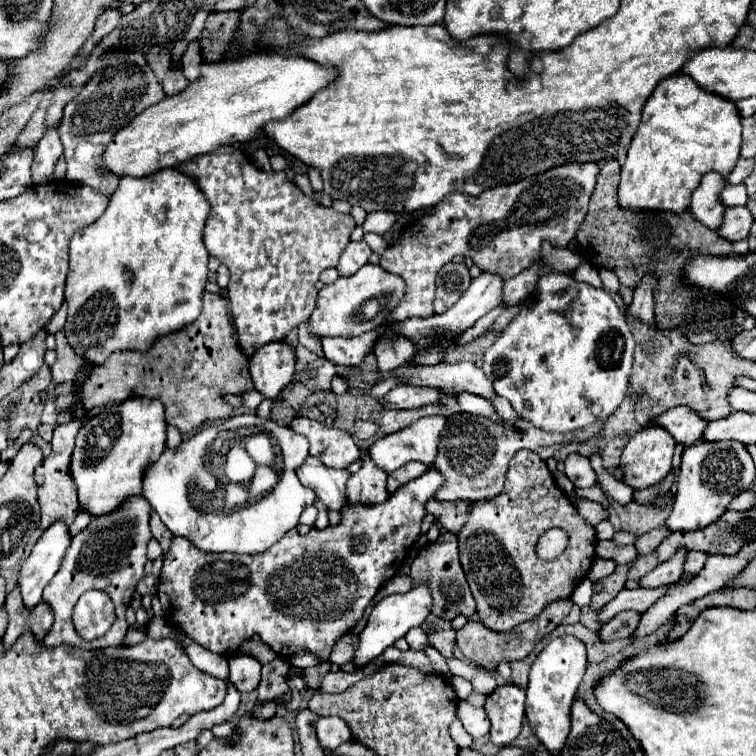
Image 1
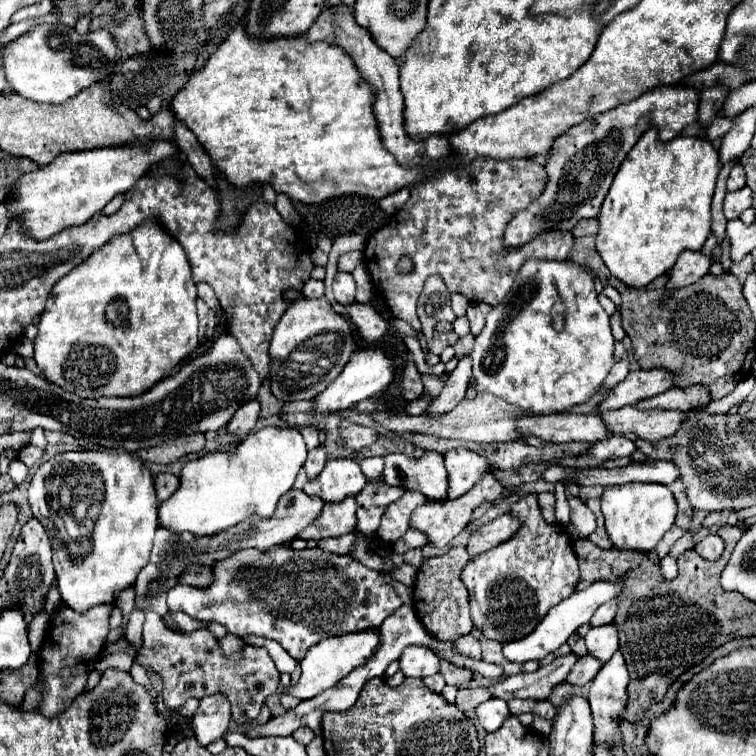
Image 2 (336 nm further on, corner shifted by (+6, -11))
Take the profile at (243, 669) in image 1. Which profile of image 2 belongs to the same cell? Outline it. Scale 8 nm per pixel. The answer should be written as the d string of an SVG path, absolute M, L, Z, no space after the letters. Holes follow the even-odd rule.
M212 694L200 700L200 708L194 714L192 724L194 724L194 732L198 732L196 740L202 746L208 746L210 742L224 736L232 718L230 710L232 710L230 702L224 694Z

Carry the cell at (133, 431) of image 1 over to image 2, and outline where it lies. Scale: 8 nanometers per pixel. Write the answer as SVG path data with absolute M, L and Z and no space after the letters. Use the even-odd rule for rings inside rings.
M98 448L98 450L80 450L80 452L62 452L62 454L56 454L52 456L50 460L46 460L44 464L38 466L38 470L34 472L32 480L30 480L30 488L28 488L28 502L30 502L30 510L32 514L42 522L42 526L46 528L48 532L48 538L52 542L52 550L54 550L54 568L56 568L56 578L58 578L58 590L60 590L60 596L64 600L64 604L68 604L70 608L78 610L78 612L84 612L96 604L104 604L104 602L114 602L118 598L118 592L132 586L138 572L146 566L148 558L150 558L150 550L152 550L152 540L154 540L154 532L158 528L158 496L156 496L156 490L154 490L154 478L150 474L150 470L144 466L144 462L138 458L138 456L132 456L128 450L124 448Z

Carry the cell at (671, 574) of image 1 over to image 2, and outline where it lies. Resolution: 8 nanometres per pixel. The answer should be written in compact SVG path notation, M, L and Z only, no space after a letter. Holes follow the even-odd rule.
M616 622L590 628L590 632L586 634L586 646L588 646L588 654L598 658L600 662L608 662L610 656L618 650Z

